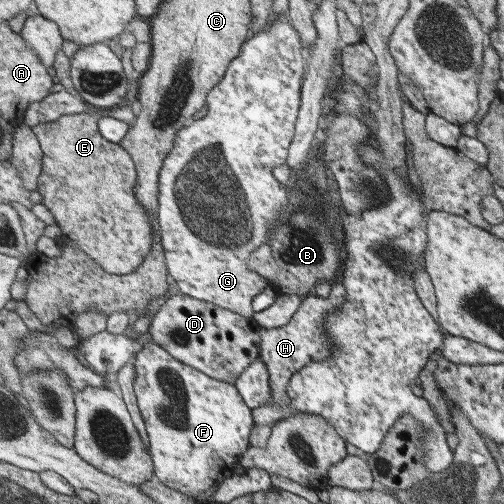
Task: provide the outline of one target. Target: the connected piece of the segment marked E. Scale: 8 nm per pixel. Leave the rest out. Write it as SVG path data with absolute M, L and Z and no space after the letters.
M91 114L65 115L57 121L34 127L44 150L43 172L37 191L43 198L43 204L56 216L63 234L111 274L131 274L152 253L155 245L154 228L150 212L145 212L143 203L135 196L135 184L138 182L136 162L124 146L109 142L101 134L99 120Z

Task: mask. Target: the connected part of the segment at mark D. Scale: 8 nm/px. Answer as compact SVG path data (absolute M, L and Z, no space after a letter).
M184 293L166 300L153 316L147 339L165 347L177 360L233 384L246 369L260 365L262 327L255 320Z

